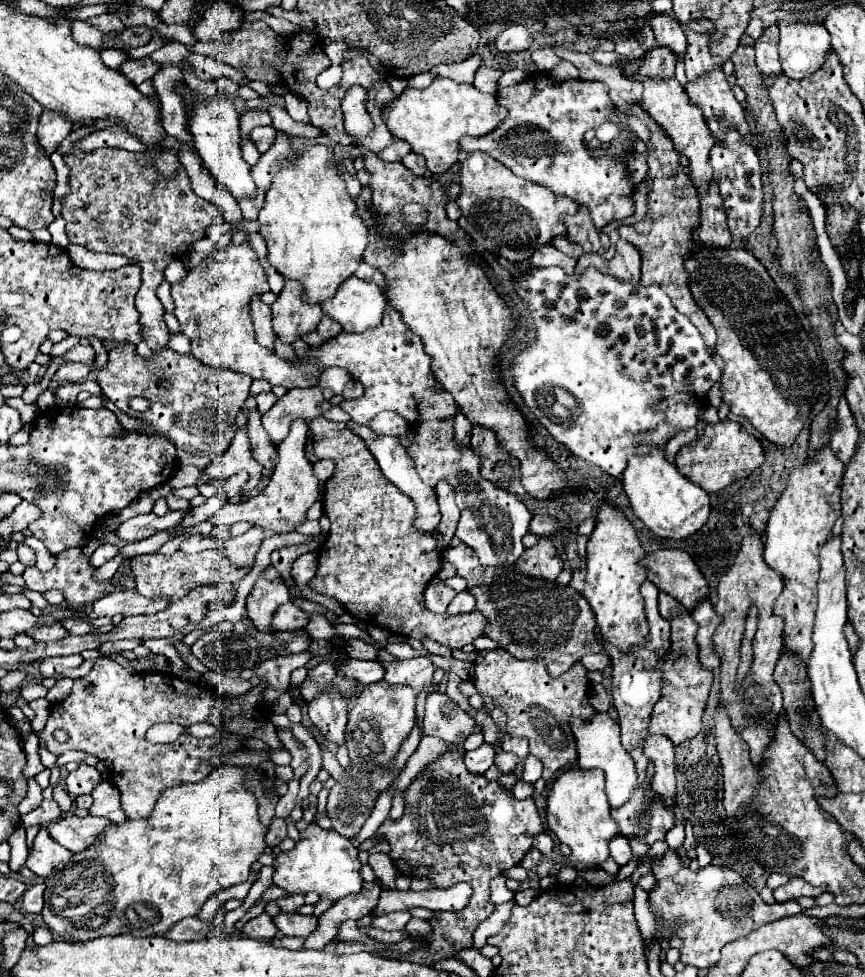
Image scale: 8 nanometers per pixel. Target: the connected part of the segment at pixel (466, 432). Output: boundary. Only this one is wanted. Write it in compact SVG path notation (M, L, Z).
M459 411L455 415L455 441L459 441L461 447L465 447L470 443L471 437L471 421L463 415L463 411Z

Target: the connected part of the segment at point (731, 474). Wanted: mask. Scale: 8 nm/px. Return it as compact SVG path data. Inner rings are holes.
M735 421L705 423L703 435L695 443L683 445L675 457L677 469L687 479L691 479L699 487L703 487L707 493L721 491L723 487L731 485L733 481L751 475L751 471L755 467L759 467L763 461L765 461L763 445Z

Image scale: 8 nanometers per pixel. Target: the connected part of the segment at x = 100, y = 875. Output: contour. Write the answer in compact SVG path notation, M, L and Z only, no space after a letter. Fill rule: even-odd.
M221 765L203 783L179 785L167 789L149 821L131 821L109 825L105 837L93 847L77 853L71 863L57 865L45 877L45 907L41 917L45 925L63 941L83 943L97 937L133 933L137 937L163 935L185 917L195 917L201 905L217 891L243 883L251 865L259 859L265 845L265 833L257 815L253 793L245 791L239 767Z

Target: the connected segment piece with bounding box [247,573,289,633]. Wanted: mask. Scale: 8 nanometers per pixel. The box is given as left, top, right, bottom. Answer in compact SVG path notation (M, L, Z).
M263 573L259 575L253 591L247 597L247 615L259 631L269 631L269 619L273 611L289 601L289 589L281 579L269 581Z

